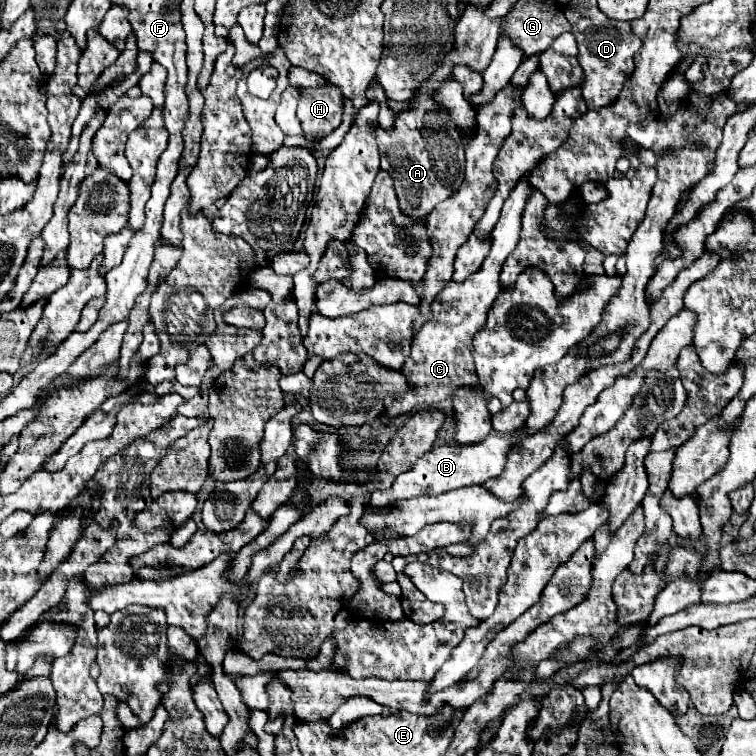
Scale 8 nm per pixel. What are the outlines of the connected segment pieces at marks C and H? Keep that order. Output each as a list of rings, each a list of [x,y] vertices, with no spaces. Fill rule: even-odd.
[[[527,177],[515,185],[511,191],[511,197],[505,201],[501,217],[493,229],[493,243],[491,243],[491,253],[485,257],[479,273],[473,273],[467,277],[467,281],[457,283],[449,281],[439,297],[429,305],[431,317],[423,323],[423,327],[415,333],[413,345],[411,345],[411,355],[407,357],[403,365],[403,375],[407,381],[413,385],[413,389],[403,395],[403,397],[387,397],[387,411],[385,411],[385,423],[389,423],[391,417],[409,413],[421,405],[437,405],[445,401],[457,387],[463,385],[475,385],[475,365],[473,365],[473,337],[483,329],[487,323],[487,309],[495,303],[495,297],[501,293],[501,281],[499,273],[501,267],[507,259],[507,255],[515,249],[519,243],[519,231],[521,231],[521,215],[523,215],[523,205],[527,205],[527,197],[531,195],[533,185],[529,185]]]
[[[329,81],[315,89],[301,89],[297,117],[303,125],[303,133],[323,139],[335,131],[341,125],[343,101],[341,89]]]

